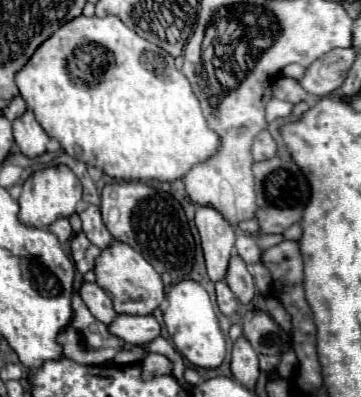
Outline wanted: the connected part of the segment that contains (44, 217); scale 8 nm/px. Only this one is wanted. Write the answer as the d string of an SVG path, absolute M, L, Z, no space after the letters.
M49 167L33 173L25 183L19 197L19 217L25 225L47 229L59 217L69 217L81 199L81 185L69 167Z

